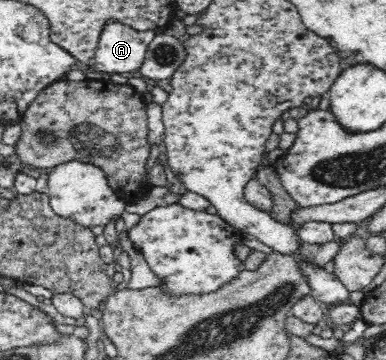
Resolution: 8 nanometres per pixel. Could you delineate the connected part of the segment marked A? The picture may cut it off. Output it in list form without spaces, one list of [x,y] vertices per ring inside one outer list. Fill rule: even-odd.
[[[119,21],[104,23],[95,49],[95,69],[102,73],[131,75],[140,69],[156,32],[141,32]]]

